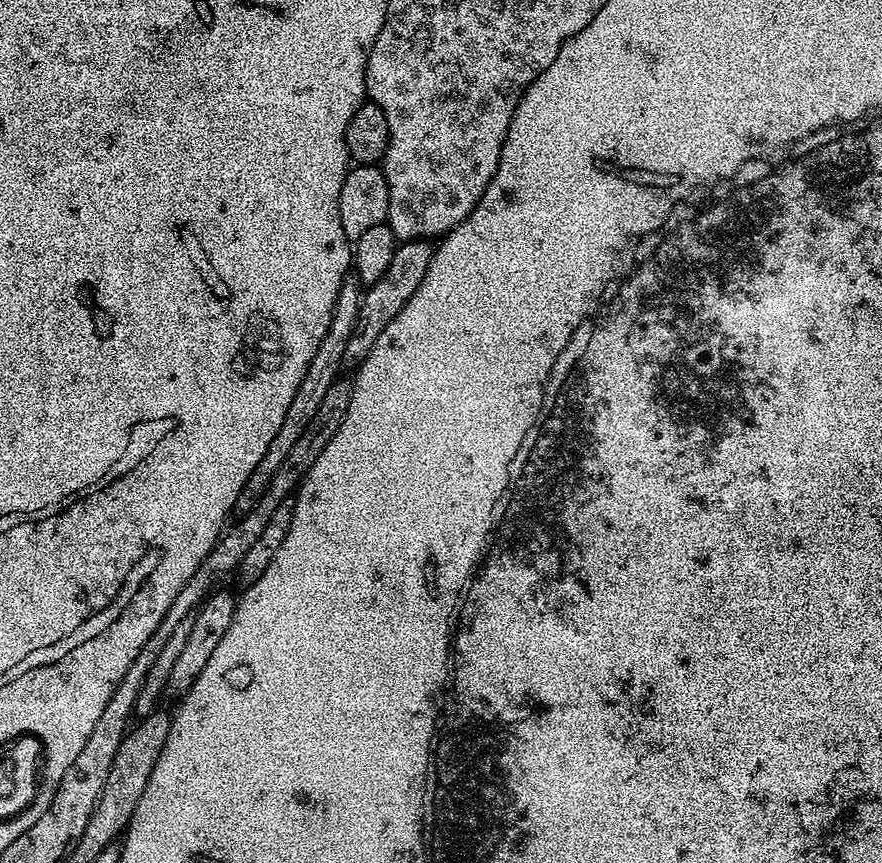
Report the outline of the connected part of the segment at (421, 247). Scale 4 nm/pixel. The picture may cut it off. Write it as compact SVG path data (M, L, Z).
M406 240L397 247L394 258L390 266L386 268L386 274L378 278L363 293L358 310L358 322L354 326L354 332L350 334L350 342L346 342L346 352L344 354L344 363L348 366L358 366L370 354L374 342L378 342L378 334L394 322L394 318L414 298L414 290L422 286L422 278L426 278L426 270L432 261L434 248L426 240Z

